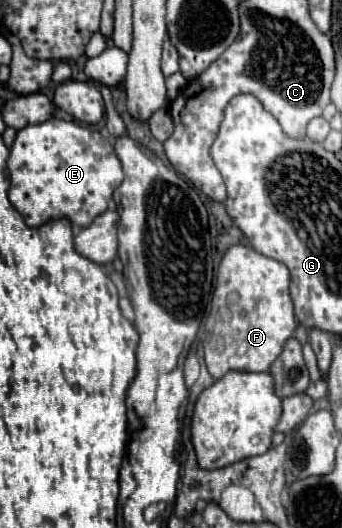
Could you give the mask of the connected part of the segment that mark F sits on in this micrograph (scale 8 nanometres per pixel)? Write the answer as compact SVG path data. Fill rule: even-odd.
M230 246L220 262L216 290L212 296L212 312L206 320L204 354L208 372L222 378L230 370L268 372L270 364L280 356L286 340L294 334L298 322L290 300L288 268L250 246ZM246 308L256 308L248 312Z

